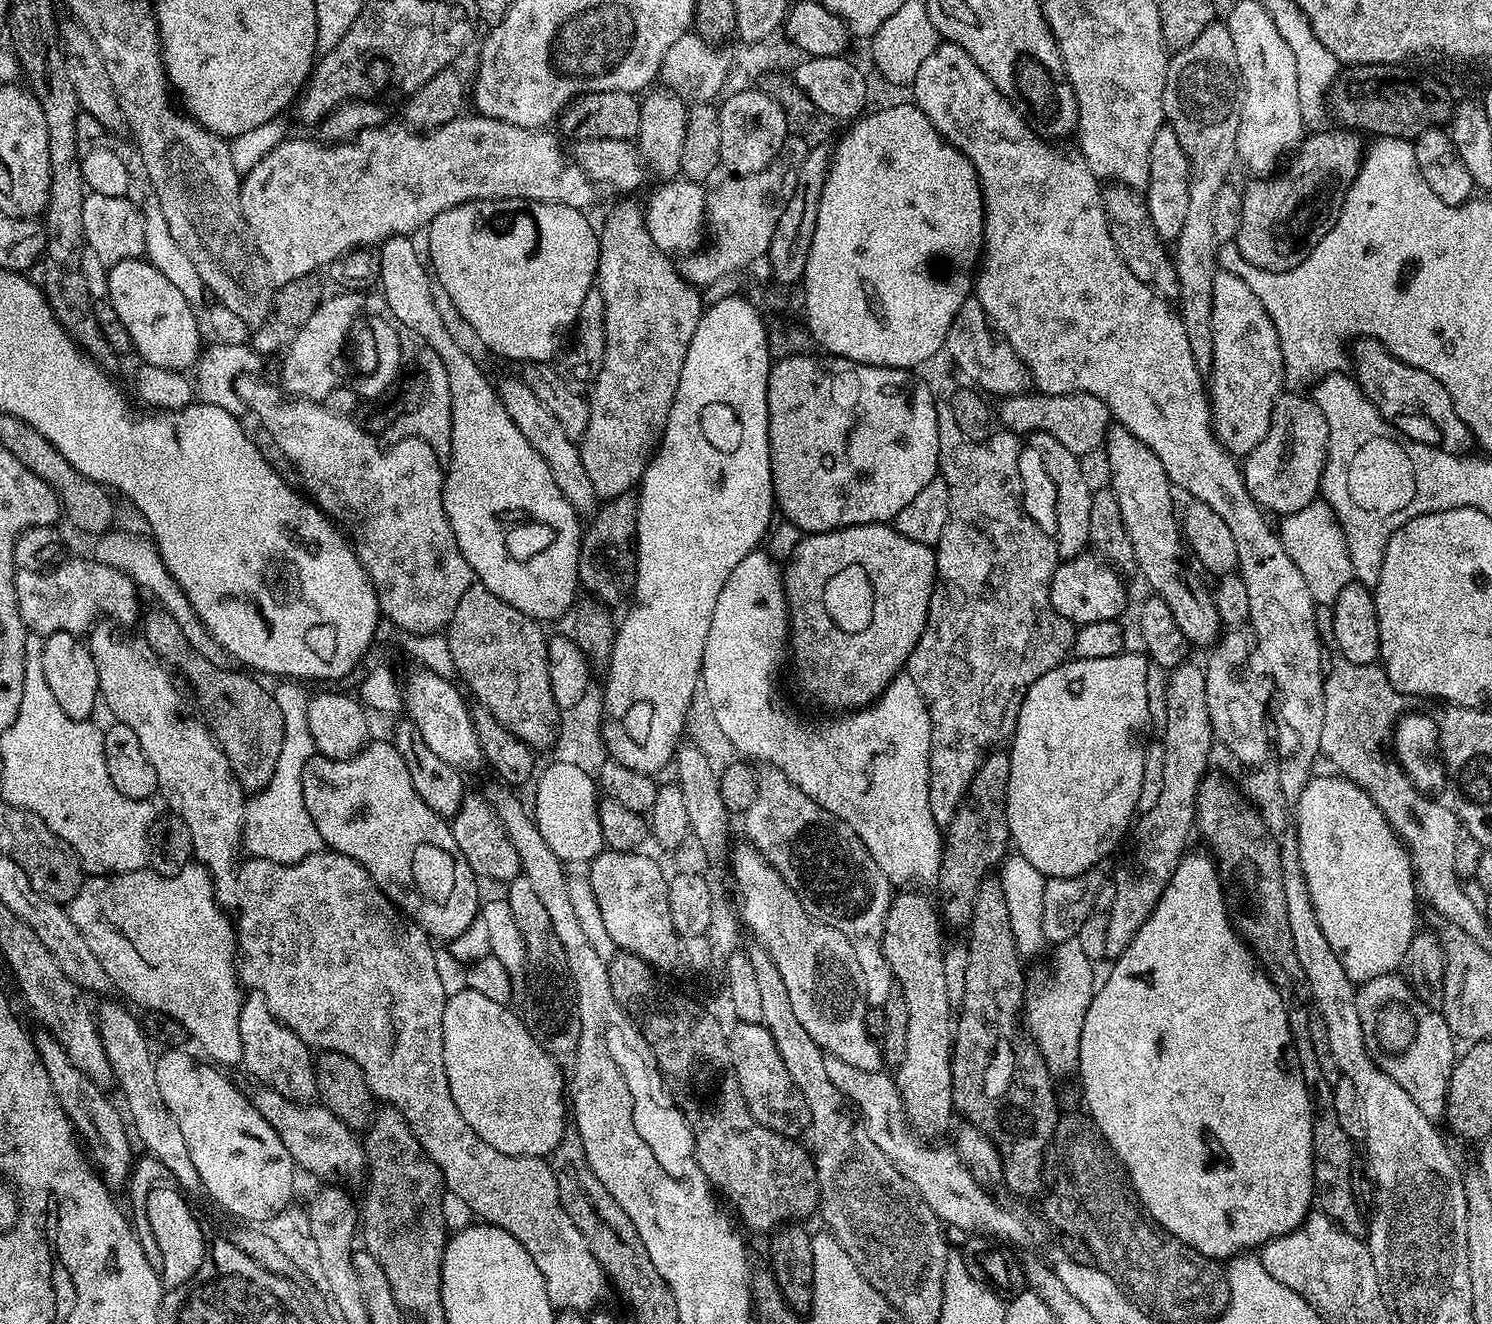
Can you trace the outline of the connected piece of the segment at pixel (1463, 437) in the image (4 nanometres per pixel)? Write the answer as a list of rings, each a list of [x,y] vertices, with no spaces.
[[[1360,338],[1351,345],[1350,364],[1356,367],[1354,379],[1362,391],[1367,394],[1368,400],[1374,407],[1381,410],[1388,408],[1417,408],[1434,427],[1440,431],[1443,447],[1457,454],[1473,447],[1474,437],[1468,427],[1458,418],[1458,410],[1454,410],[1454,402],[1438,382],[1426,370],[1418,370],[1406,362],[1402,362],[1397,356],[1392,356],[1384,349],[1384,346],[1371,338]]]

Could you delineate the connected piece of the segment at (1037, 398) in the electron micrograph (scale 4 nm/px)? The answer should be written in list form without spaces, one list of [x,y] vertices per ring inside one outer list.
[[[1075,392],[1074,394],[1054,394],[1053,396],[1021,394],[1018,396],[1005,396],[999,401],[999,404],[999,423],[1001,420],[1004,423],[1001,425],[1009,432],[1017,434],[1045,432],[1054,438],[1058,438],[1058,442],[1062,442],[1062,446],[1066,446],[1066,450],[1070,450],[1073,454],[1081,458],[1087,457],[1087,452],[1092,452],[1095,448],[1100,450],[1105,447],[1105,440],[1110,429],[1110,413],[1108,407],[1102,402],[1102,398],[1094,398],[1094,394],[1082,394],[1081,392]]]

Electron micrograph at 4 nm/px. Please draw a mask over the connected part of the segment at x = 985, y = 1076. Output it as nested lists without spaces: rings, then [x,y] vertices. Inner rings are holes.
[[[989,878],[982,882],[982,886],[978,888],[978,898],[974,900],[974,910],[972,911],[972,921],[966,926],[968,932],[968,941],[966,947],[968,957],[966,958],[966,966],[964,967],[964,999],[962,1007],[964,1013],[959,1013],[958,1019],[954,1024],[954,1043],[952,1046],[952,1106],[957,1113],[960,1112],[964,1116],[968,1116],[967,1123],[973,1128],[981,1128],[986,1133],[992,1143],[996,1145],[1000,1152],[1002,1161],[1002,1180],[1008,1183],[1009,1188],[1017,1192],[1020,1196],[1036,1196],[1039,1197],[1045,1191],[1046,1180],[1044,1184],[1044,1151],[1049,1151],[1050,1145],[1053,1143],[1054,1137],[1057,1135],[1056,1123],[1060,1120],[1060,1112],[1056,1109],[1056,1092],[1052,1089],[1054,1083],[1053,1077],[1048,1071],[1042,1054],[1036,1048],[1036,1044],[1030,1038],[1026,1038],[1022,1031],[1022,1013],[1026,1003],[1026,991],[1024,992],[1024,968],[1022,957],[1016,951],[1016,939],[1014,938],[1014,930],[1010,930],[1010,909],[1006,906],[1006,894],[1002,892],[1002,886],[999,879]]]

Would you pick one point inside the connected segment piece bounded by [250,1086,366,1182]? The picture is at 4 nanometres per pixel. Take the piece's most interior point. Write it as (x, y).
(318, 1141)

